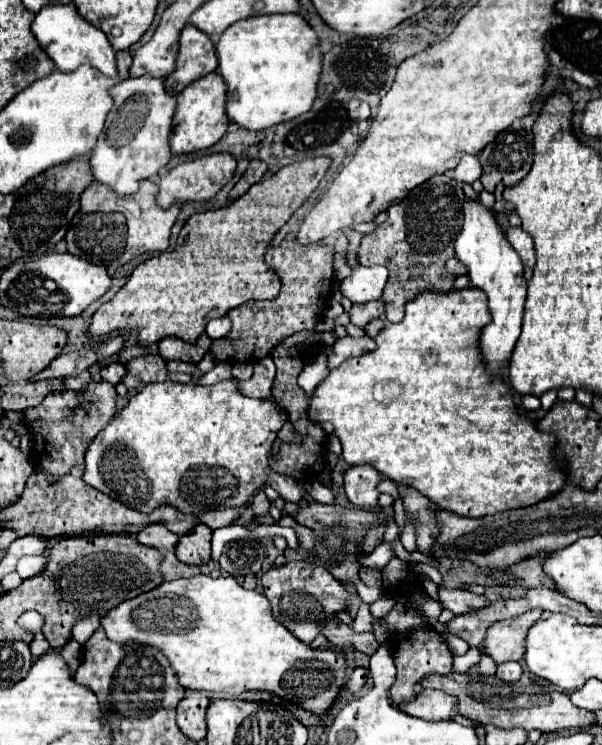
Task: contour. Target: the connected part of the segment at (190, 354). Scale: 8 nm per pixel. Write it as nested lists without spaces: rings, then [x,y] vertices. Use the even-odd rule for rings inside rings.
[[[203,334],[197,338],[195,344],[187,344],[179,338],[163,338],[159,342],[159,356],[163,360],[181,360],[181,362],[193,362],[197,364],[209,350],[211,340]]]

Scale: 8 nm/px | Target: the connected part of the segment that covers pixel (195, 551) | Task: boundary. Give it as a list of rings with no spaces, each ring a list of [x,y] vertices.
[[[197,524],[189,534],[181,536],[175,556],[185,564],[207,564],[211,560],[211,528]]]

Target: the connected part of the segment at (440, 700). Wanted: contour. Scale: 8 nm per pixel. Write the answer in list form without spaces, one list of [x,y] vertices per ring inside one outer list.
[[[423,690],[417,694],[415,700],[399,704],[399,708],[411,716],[431,720],[431,722],[441,722],[441,720],[453,720],[463,726],[481,726],[479,722],[471,722],[469,718],[463,718],[457,710],[457,698],[449,696],[441,690]]]

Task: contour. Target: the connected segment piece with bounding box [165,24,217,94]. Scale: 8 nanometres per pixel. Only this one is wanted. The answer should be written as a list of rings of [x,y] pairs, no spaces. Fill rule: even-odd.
[[[185,26],[179,36],[181,48],[177,54],[177,66],[175,70],[165,78],[165,90],[167,94],[177,94],[177,88],[181,90],[195,82],[201,76],[207,76],[215,72],[217,68],[217,56],[215,46],[207,34],[197,30],[195,26]]]

